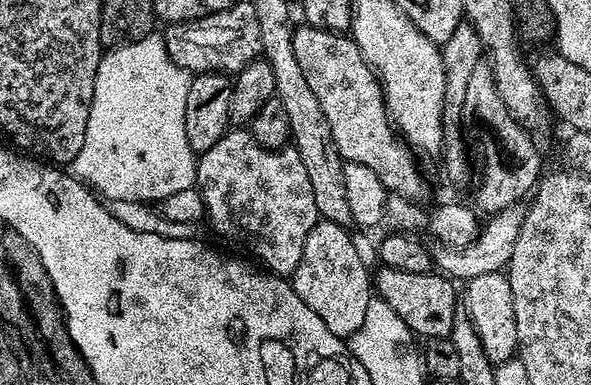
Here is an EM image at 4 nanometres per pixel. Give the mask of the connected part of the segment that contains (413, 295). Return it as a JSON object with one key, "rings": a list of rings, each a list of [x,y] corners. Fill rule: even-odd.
{"rings":[[[379,267],[376,272],[376,292],[381,299],[388,302],[388,306],[392,306],[392,310],[396,310],[396,314],[400,314],[400,318],[404,318],[404,322],[413,330],[415,337],[425,338],[426,340],[435,340],[436,338],[449,337],[450,331],[454,329],[454,319],[456,318],[456,310],[460,307],[460,292],[454,289],[456,286],[453,279],[447,278],[442,274],[408,274],[405,270],[392,270],[391,268]]]}

